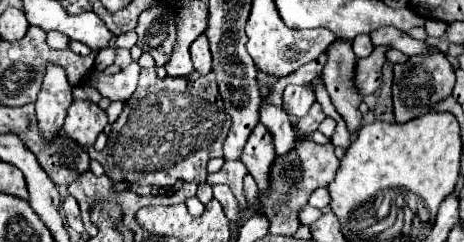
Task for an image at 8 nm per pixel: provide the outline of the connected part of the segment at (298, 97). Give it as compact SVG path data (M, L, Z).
M285 86L285 92L283 92L283 108L289 116L293 118L301 118L309 112L309 106L313 104L315 100L315 94L309 86Z

